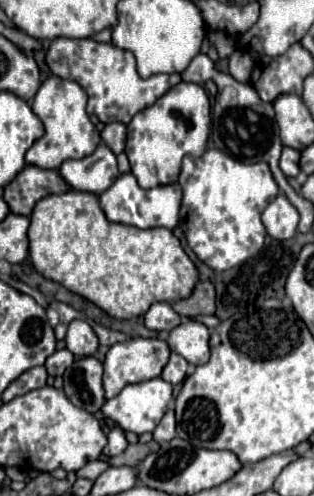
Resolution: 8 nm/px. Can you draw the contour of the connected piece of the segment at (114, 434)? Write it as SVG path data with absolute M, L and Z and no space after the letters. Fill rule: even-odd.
M113 427L109 431L109 443L105 445L103 453L107 457L115 457L115 455L121 455L125 449L127 449L127 439L125 439L125 431L121 427Z

